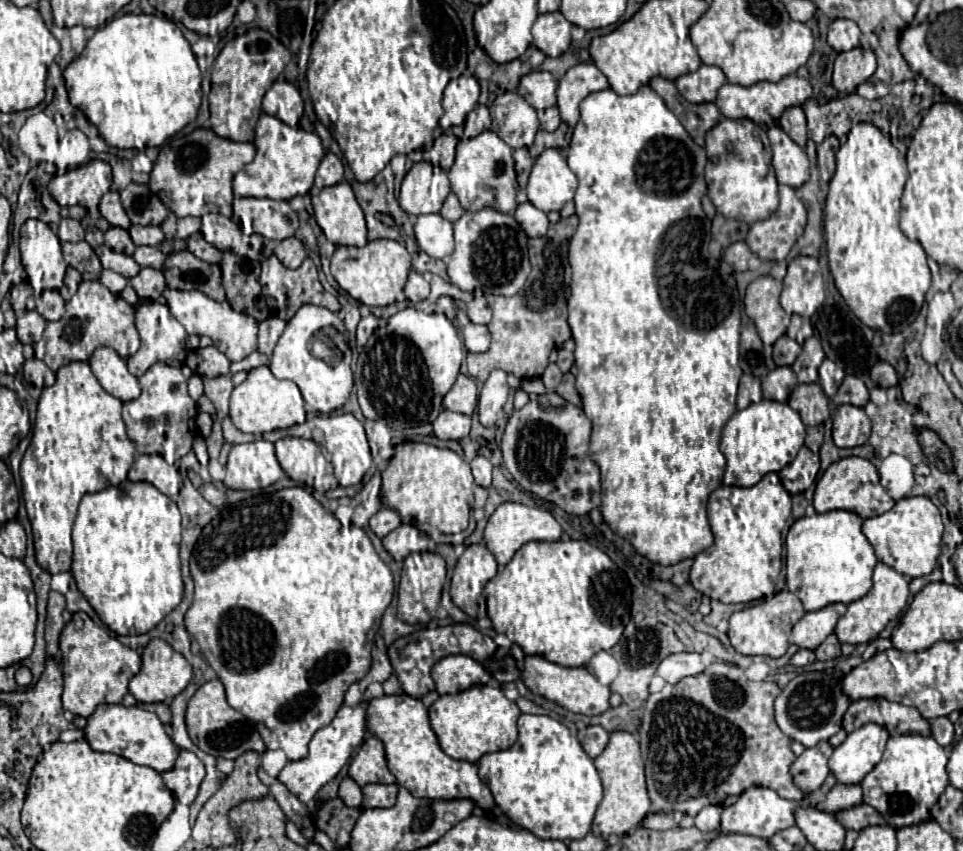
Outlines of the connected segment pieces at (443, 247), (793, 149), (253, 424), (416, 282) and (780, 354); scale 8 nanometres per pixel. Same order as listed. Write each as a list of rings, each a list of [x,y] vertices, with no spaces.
[[[425,214],[415,222],[415,238],[421,250],[433,258],[445,258],[453,252],[453,224],[441,214]]]
[[[779,126],[767,130],[771,150],[773,150],[773,168],[779,184],[799,188],[809,180],[809,160],[803,148],[799,148]]]
[[[267,366],[253,368],[247,376],[247,380],[239,386],[235,386],[231,394],[231,422],[235,428],[247,434],[265,434],[281,428],[291,428],[295,424],[305,422],[305,408],[303,408],[303,396],[295,382],[291,380],[279,380],[271,374]]]
[[[415,270],[409,272],[407,284],[405,284],[405,296],[407,296],[407,300],[411,300],[415,304],[429,296],[429,282]]]
[[[781,336],[773,344],[773,360],[777,366],[791,366],[795,362],[795,358],[799,356],[799,352],[801,352],[801,346],[787,336]]]

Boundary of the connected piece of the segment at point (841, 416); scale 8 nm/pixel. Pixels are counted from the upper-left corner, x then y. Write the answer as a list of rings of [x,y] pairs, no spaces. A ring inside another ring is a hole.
[[[845,404],[833,416],[833,442],[839,448],[855,448],[867,442],[871,434],[871,420],[863,408]]]

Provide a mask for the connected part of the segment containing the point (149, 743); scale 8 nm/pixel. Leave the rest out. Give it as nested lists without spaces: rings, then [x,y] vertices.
[[[101,704],[95,710],[95,714],[87,718],[85,738],[95,752],[111,752],[111,754],[123,756],[133,764],[149,766],[159,774],[169,772],[175,766],[175,760],[179,756],[177,746],[167,736],[161,720],[153,712],[147,712],[139,706],[125,708],[123,704]]]

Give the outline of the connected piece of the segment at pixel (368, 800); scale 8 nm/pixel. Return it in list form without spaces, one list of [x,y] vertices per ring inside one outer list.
[[[367,784],[363,788],[363,808],[391,808],[397,790],[397,784]]]

